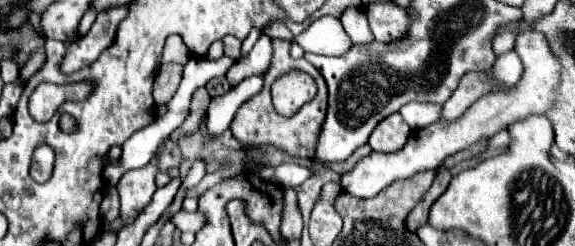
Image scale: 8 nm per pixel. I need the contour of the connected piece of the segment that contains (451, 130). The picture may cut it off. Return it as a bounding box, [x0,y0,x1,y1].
[343,32,559,198]

